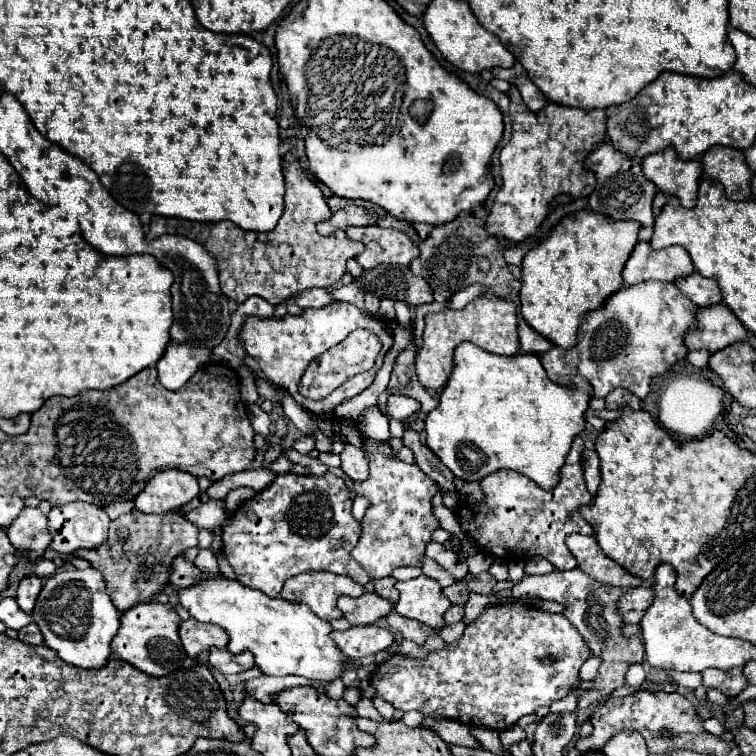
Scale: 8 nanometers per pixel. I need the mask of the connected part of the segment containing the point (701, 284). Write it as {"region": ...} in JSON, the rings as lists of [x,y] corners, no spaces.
{"region":[[[692,273],[690,277],[676,281],[676,285],[698,307],[712,307],[722,303],[722,293],[716,281],[706,279],[700,273]]]}

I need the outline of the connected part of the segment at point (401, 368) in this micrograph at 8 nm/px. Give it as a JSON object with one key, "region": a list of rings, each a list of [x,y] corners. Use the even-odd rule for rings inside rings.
{"region":[[[416,337],[410,341],[410,345],[404,351],[398,353],[388,391],[390,395],[408,395],[420,401],[424,405],[424,413],[430,413],[438,405],[438,399],[430,397],[426,389],[418,383],[416,373],[414,373],[414,355],[416,355]]]}

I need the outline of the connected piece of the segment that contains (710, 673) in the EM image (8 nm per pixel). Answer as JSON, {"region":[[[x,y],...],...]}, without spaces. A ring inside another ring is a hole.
{"region":[[[704,669],[702,671],[704,685],[706,687],[716,687],[726,695],[738,695],[746,685],[746,677],[742,669],[730,669],[730,671],[720,671],[720,669]]]}

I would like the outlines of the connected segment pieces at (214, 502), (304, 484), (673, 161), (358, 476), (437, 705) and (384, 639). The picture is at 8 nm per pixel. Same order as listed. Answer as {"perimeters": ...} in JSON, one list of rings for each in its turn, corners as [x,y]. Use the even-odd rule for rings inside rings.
{"perimeters":[[[[210,499],[204,505],[200,505],[198,509],[186,513],[186,519],[196,523],[198,527],[206,527],[206,529],[216,529],[226,515],[226,501],[224,499]]],[[[330,471],[320,477],[284,473],[284,475],[278,475],[270,487],[266,487],[264,491],[258,491],[252,499],[244,501],[234,511],[230,525],[226,525],[222,533],[222,543],[224,543],[222,551],[228,563],[234,567],[238,581],[266,593],[268,597],[278,597],[286,579],[306,571],[332,571],[338,575],[346,575],[360,585],[366,585],[370,581],[366,571],[350,555],[360,539],[360,533],[362,533],[362,527],[352,517],[350,489],[346,487],[342,477]]],[[[670,149],[660,153],[650,153],[642,161],[644,175],[656,183],[656,187],[668,195],[676,195],[684,207],[696,205],[698,179],[702,175],[702,165],[698,159],[682,159]]],[[[346,443],[344,451],[340,453],[340,459],[342,459],[342,471],[352,481],[364,481],[368,477],[368,461],[362,449]]],[[[512,599],[486,607],[484,613],[464,629],[456,645],[446,645],[444,649],[430,651],[424,659],[402,653],[392,655],[388,661],[374,669],[370,683],[374,685],[378,697],[400,711],[416,709],[424,715],[440,713],[446,719],[456,719],[468,727],[484,725],[494,731],[504,731],[516,725],[520,717],[566,697],[572,691],[572,685],[580,681],[580,667],[590,657],[590,653],[592,651],[588,645],[584,645],[584,639],[568,621],[568,617],[560,613],[548,613],[526,605],[524,601]]],[[[358,625],[346,631],[332,631],[332,641],[352,659],[362,659],[384,651],[394,643],[394,637],[388,629],[376,625]]]]}

